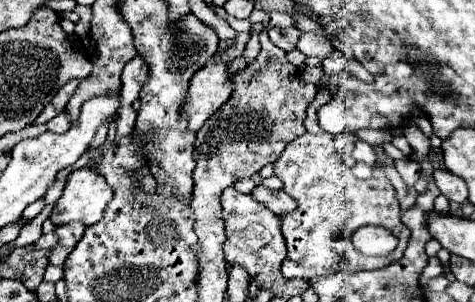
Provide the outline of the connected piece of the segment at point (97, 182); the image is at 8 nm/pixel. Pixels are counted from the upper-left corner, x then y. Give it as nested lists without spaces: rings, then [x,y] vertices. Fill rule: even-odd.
[[[92,167],[72,171],[68,175],[62,197],[56,201],[50,221],[56,225],[80,221],[94,225],[104,217],[106,205],[112,199],[112,189]]]

